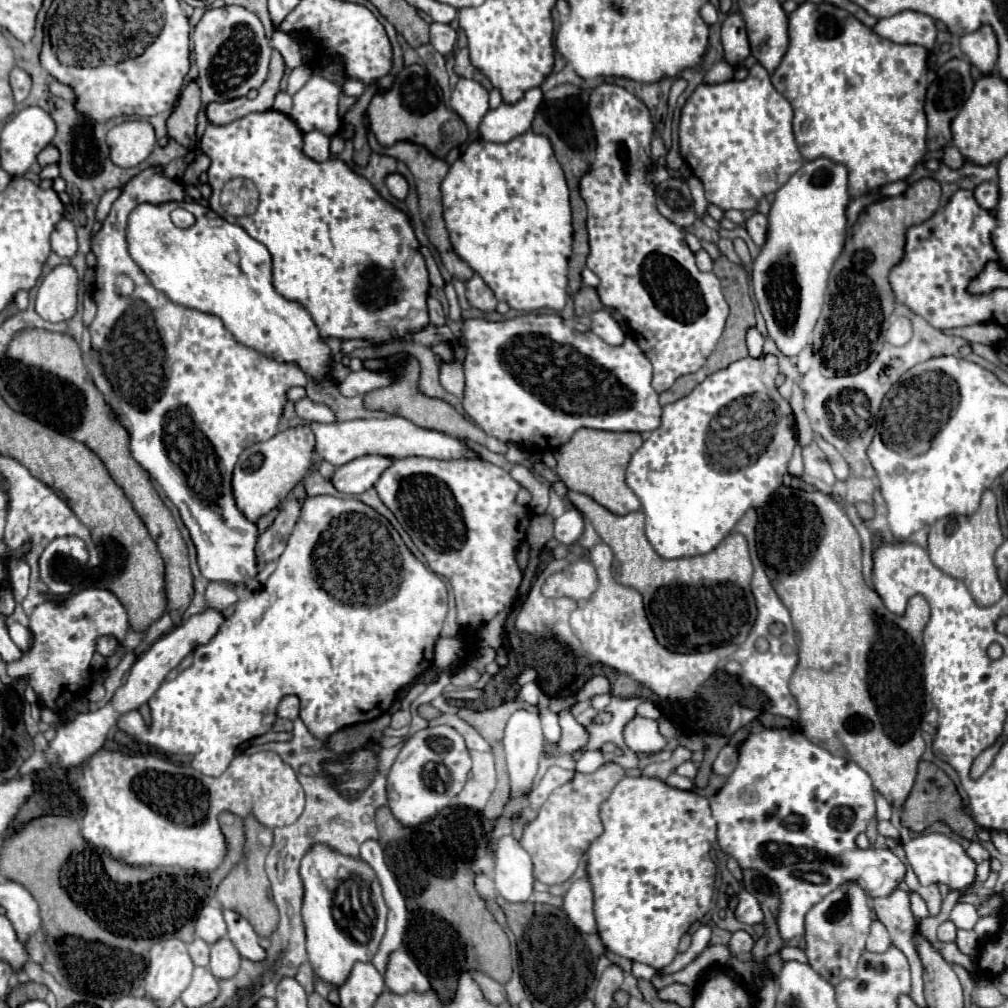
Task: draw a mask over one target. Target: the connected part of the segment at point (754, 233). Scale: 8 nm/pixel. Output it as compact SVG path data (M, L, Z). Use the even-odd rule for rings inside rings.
M753 213L751 217L747 217L745 221L745 229L751 235L753 243L757 247L761 247L765 243L765 235L767 235L767 217L761 213Z

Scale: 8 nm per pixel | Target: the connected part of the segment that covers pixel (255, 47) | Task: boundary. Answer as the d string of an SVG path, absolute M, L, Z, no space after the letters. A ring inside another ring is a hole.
M219 7L205 11L203 19L197 23L193 33L195 45L195 65L199 69L199 89L201 89L201 109L199 109L199 135L207 123L207 105L225 103L237 97L245 97L251 89L259 89L267 77L267 67L271 59L271 45L263 33L263 25L255 13L239 7Z

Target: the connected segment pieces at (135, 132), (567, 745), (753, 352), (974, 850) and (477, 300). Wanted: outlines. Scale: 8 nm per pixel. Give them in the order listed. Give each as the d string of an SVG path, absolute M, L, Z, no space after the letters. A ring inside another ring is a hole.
M123 121L109 129L107 145L117 167L137 167L155 147L155 129L149 121Z
M565 707L559 713L559 725L561 725L561 739L557 745L549 745L549 753L575 753L587 743L587 731L583 725L575 721L571 715L571 707Z
M756 327L749 329L746 335L748 355L757 358L763 354L764 338Z
M973 841L971 843L971 847L967 849L967 853L977 861L977 863L981 863L981 861L985 861L985 859L989 859L989 853L987 853L987 849L979 843L979 841Z
M479 275L469 279L465 283L465 287L467 287L467 301L471 303L471 307L475 307L475 309L479 309L483 313L495 311L497 299L495 299L493 291L483 283L483 279Z

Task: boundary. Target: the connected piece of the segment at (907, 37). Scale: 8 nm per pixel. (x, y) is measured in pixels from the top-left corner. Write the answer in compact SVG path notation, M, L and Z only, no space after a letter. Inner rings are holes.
M901 11L893 17L879 19L873 31L893 43L899 45L925 45L925 49L933 49L937 27L929 15L917 11Z

